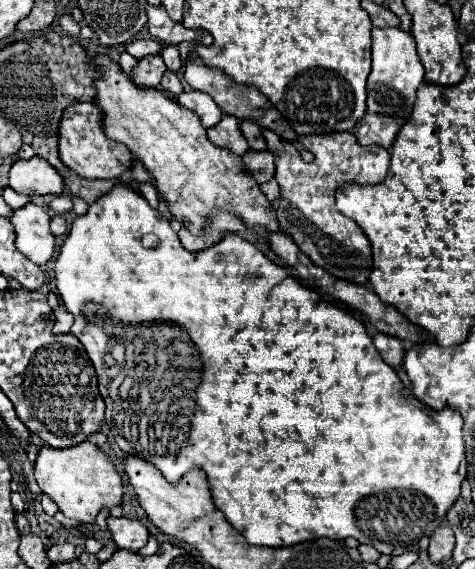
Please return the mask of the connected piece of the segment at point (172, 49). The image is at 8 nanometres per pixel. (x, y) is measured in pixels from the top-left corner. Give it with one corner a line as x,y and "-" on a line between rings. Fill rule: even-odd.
163,46
163,50
159,52
159,56
161,56
163,62
167,64
167,68
173,70
173,72
177,72
177,70
183,66
181,60
179,60
179,50
177,50
177,46

